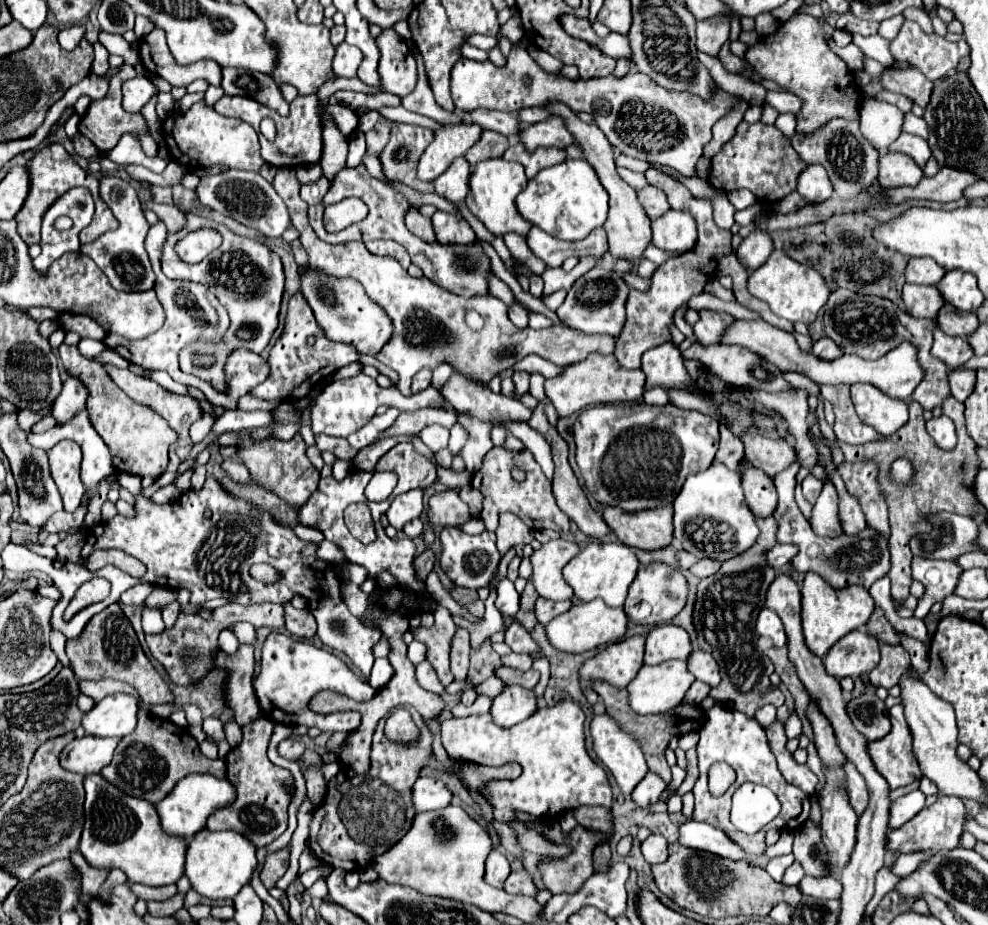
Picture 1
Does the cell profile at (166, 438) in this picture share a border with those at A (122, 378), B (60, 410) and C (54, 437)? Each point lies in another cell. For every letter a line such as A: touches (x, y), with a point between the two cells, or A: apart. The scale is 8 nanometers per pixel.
A: touches (141, 405)
B: touches (85, 386)
C: touches (101, 438)

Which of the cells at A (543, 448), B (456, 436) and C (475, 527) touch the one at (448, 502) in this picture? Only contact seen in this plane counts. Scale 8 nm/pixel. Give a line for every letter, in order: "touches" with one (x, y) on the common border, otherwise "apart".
A: apart
B: apart
C: touches (465, 521)

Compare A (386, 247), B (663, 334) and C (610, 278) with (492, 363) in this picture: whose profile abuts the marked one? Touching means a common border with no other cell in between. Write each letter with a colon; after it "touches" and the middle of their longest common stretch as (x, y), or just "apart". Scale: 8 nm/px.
A: touches (386, 254)
B: touches (614, 346)
C: touches (588, 333)

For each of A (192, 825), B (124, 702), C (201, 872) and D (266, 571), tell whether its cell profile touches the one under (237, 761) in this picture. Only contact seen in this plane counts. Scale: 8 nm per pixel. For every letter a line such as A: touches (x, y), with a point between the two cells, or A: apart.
A: touches (228, 804)
B: apart
C: touches (236, 831)
D: apart

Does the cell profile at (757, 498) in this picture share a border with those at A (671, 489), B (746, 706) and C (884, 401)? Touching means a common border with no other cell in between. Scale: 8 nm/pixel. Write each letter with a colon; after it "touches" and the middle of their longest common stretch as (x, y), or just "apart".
A: apart
B: touches (765, 517)
C: apart

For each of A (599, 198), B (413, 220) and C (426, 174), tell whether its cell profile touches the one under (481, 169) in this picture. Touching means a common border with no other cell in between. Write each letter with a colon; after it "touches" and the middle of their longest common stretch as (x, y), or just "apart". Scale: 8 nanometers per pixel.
A: touches (517, 207)
B: apart
C: apart

